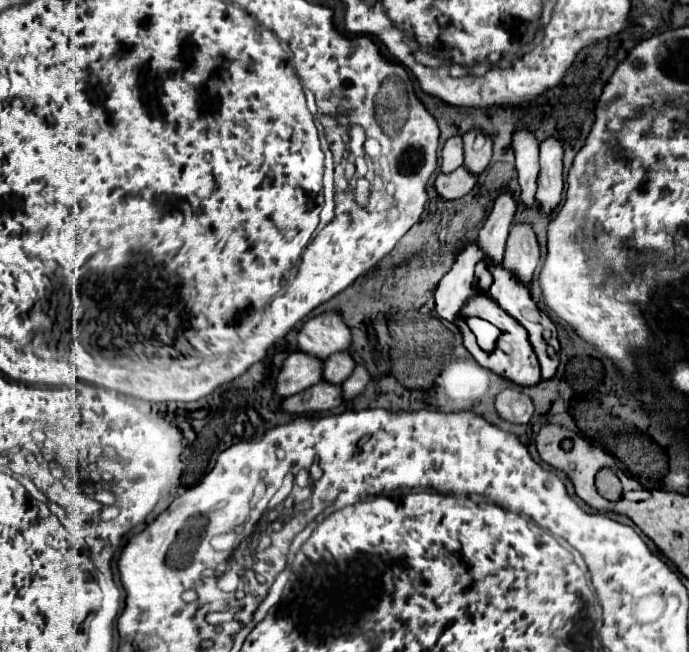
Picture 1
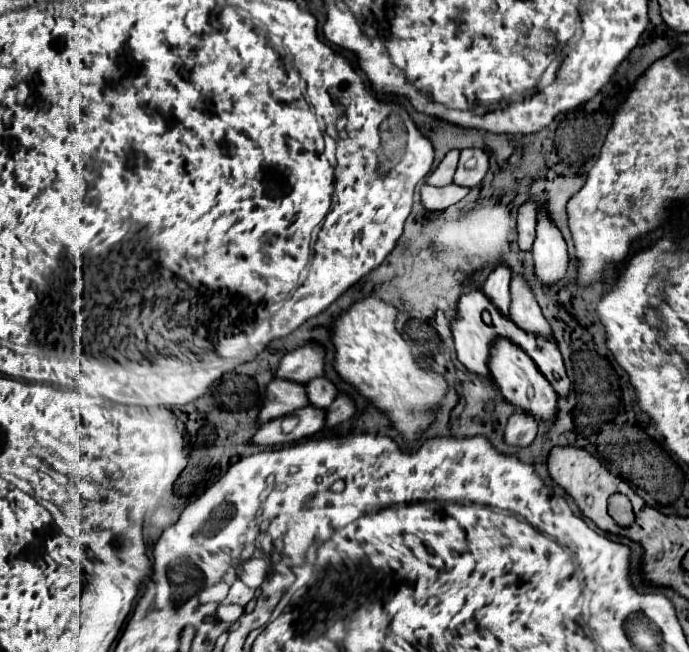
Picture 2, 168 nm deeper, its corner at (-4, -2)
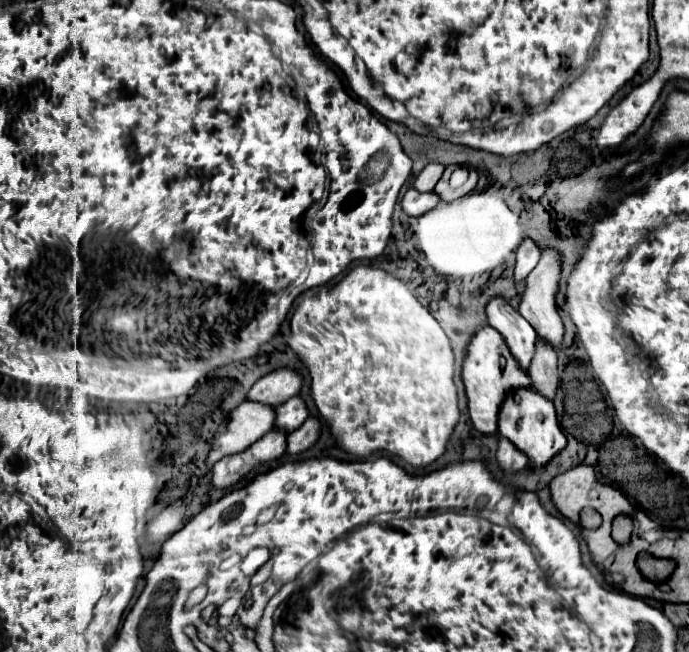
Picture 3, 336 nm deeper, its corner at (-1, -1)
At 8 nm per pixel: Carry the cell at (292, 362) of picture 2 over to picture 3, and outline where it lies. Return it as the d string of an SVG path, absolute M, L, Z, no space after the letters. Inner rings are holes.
M281 367L271 371L269 375L261 377L249 391L247 399L255 399L261 403L271 403L271 405L281 405L289 397L297 395L303 387L303 377L291 369L291 367Z

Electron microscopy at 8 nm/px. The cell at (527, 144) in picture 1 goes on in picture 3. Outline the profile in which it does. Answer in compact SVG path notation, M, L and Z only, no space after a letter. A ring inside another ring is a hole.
M525 237L517 249L517 265L515 265L515 281L523 281L527 273L537 265L539 249L531 237Z

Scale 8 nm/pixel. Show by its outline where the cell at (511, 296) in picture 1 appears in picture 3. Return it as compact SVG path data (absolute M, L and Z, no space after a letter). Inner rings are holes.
M489 325L479 327L475 331L475 335L469 339L469 345L465 349L465 361L463 361L461 377L463 377L463 383L467 389L467 397L469 397L471 421L475 425L475 429L485 433L485 435L497 433L499 407L501 407L503 399L507 397L507 391L523 387L523 385L533 387L533 379L529 377L527 371L523 371L519 367L515 357L509 353L509 349L503 341L503 335Z

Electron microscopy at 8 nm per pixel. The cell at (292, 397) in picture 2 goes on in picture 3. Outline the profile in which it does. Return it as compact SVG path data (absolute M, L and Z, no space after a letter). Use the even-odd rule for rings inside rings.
M243 401L231 411L227 423L217 431L207 465L213 467L225 455L247 449L275 425L275 407L259 401Z

